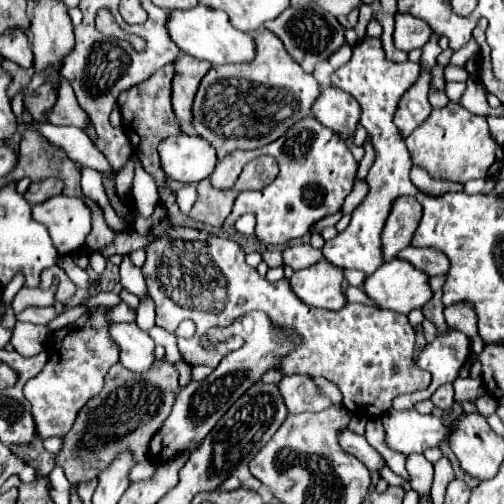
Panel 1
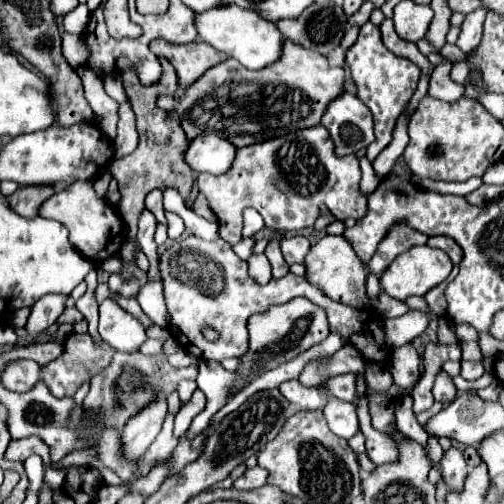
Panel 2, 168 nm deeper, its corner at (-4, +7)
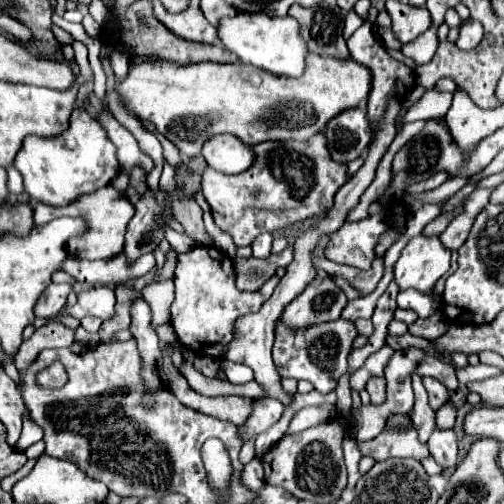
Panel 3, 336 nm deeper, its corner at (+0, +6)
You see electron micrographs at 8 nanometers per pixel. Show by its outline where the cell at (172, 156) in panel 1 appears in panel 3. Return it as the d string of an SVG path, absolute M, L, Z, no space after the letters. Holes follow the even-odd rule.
M214 135L200 153L206 163L220 173L242 173L254 163L254 153L250 145L244 145L234 135Z

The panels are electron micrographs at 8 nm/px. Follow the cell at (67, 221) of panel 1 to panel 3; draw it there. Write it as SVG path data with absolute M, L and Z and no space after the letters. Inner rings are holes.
M110 185L98 189L98 193L88 193L86 197L78 197L74 205L64 205L64 207L52 207L52 205L42 205L42 203L34 205L36 225L44 225L44 221L52 221L56 217L66 217L66 215L82 217L88 227L86 233L82 233L80 237L70 237L67 241L68 255L78 257L78 259L110 259L110 257L120 255L124 249L124 233L126 233L128 221L134 215L134 205Z

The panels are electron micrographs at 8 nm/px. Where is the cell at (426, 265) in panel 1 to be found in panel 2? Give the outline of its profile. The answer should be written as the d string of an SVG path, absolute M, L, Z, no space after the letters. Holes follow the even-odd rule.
M430 236L428 246L444 250L452 258L454 264L460 264L460 260L462 260L462 248L450 236Z

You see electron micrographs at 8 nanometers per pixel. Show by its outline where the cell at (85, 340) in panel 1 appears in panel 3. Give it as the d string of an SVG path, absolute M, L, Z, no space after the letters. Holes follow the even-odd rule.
M59 361L54 362L50 367L42 369L36 375L38 385L46 387L46 389L60 389L62 385L66 385L66 369Z

